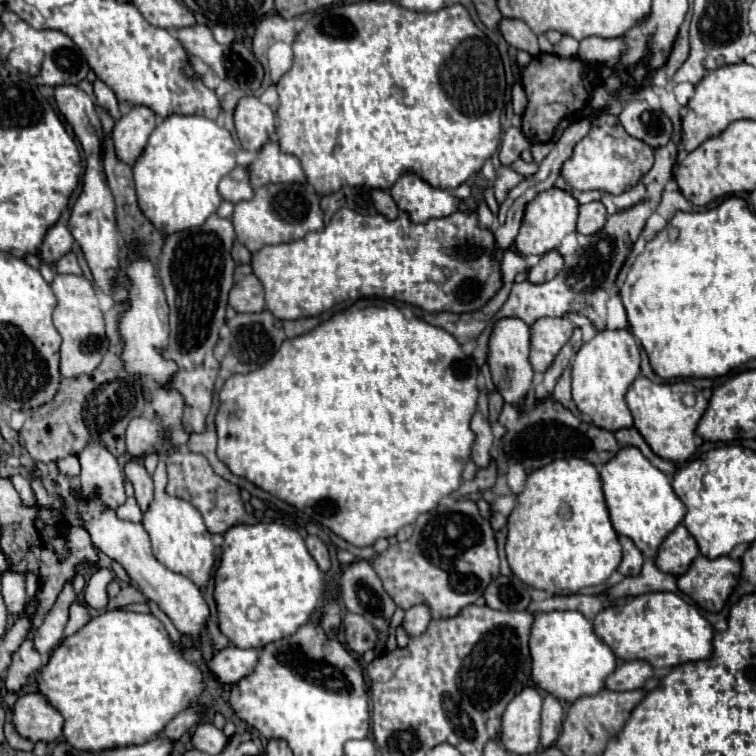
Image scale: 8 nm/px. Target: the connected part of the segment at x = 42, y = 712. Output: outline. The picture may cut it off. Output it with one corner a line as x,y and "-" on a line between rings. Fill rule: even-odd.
39,692
17,698
11,722
19,736
31,742
53,742
61,736
63,716
51,708

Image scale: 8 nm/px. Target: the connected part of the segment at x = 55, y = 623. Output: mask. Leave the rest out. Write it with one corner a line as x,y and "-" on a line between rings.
65,584
63,592
59,594
55,606
51,608
51,612
47,614
47,618
43,620
41,628
35,630
35,648
41,654
49,654
61,640
65,624
67,624
67,614
69,614
69,604
73,602
75,592
73,592
73,584

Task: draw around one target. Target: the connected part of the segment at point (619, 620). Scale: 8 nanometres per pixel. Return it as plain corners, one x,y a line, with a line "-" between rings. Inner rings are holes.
649,592
631,598
631,602
603,608
593,624
597,624
597,636
617,652
621,660
645,660
653,668
671,668
685,662
705,660
711,656
713,626
673,592

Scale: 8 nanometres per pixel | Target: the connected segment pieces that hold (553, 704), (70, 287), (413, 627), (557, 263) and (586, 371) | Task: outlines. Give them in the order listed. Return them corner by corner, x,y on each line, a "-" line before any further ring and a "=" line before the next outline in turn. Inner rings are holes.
547,696
543,700
543,712
541,712
541,748
551,748
555,740
559,738
563,722
563,708
557,702
557,698
=
57,274
51,282
51,288
57,298
57,306
53,310
53,322
57,332
61,334
61,376
71,378
79,374
93,372
105,350
107,350
107,338
105,338
105,322
103,314
99,310
99,302
93,290
93,284
87,282
83,276
65,276
=
419,604
419,606
413,606
405,612
405,618
403,618
403,628
407,632
407,636
421,636
427,628
427,624
431,622
431,616
429,616
429,608
=
551,250
547,254
541,256
539,264
535,264
533,268
529,268
529,274
527,274
527,280
531,284
543,284
547,280
553,280
563,268
563,258
559,252
=
601,330
589,342
585,342
571,360
573,400
581,414
591,418
597,428
615,432
619,428
631,428
633,416
625,404
625,392
629,384
641,374
639,348
629,330

